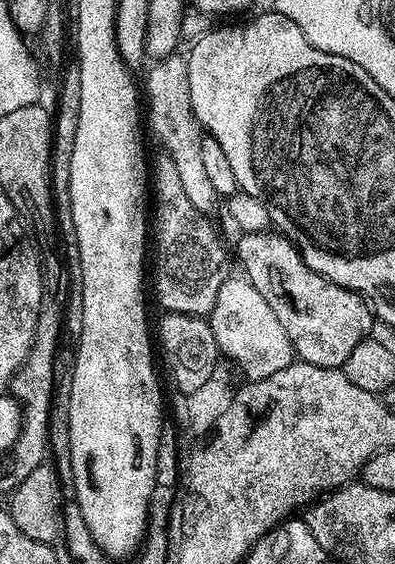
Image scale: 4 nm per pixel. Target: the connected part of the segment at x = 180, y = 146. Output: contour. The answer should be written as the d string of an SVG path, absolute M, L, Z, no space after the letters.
M173 53L162 59L157 59L146 78L144 96L148 98L148 122L153 134L162 144L161 149L176 165L180 184L198 211L210 214L216 206L218 195L209 183L205 165L201 159L203 133L198 125L194 109L191 106L191 94L188 92L188 72L185 57Z

